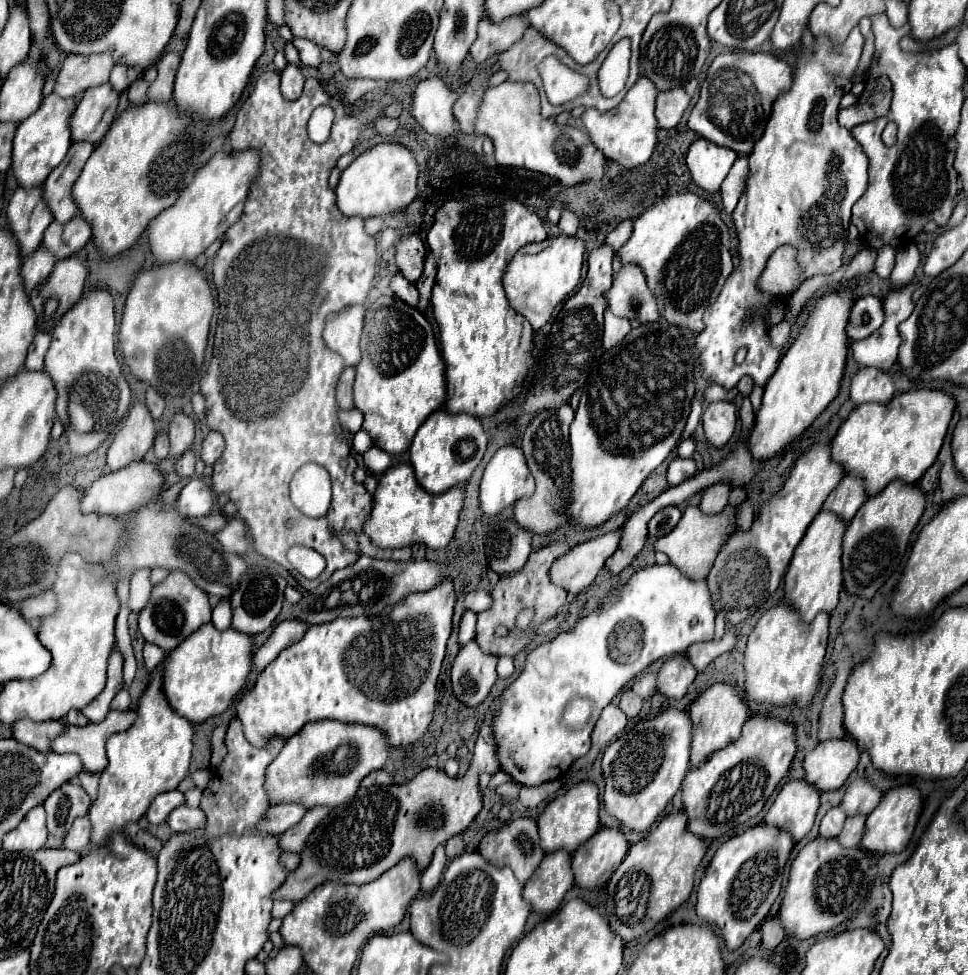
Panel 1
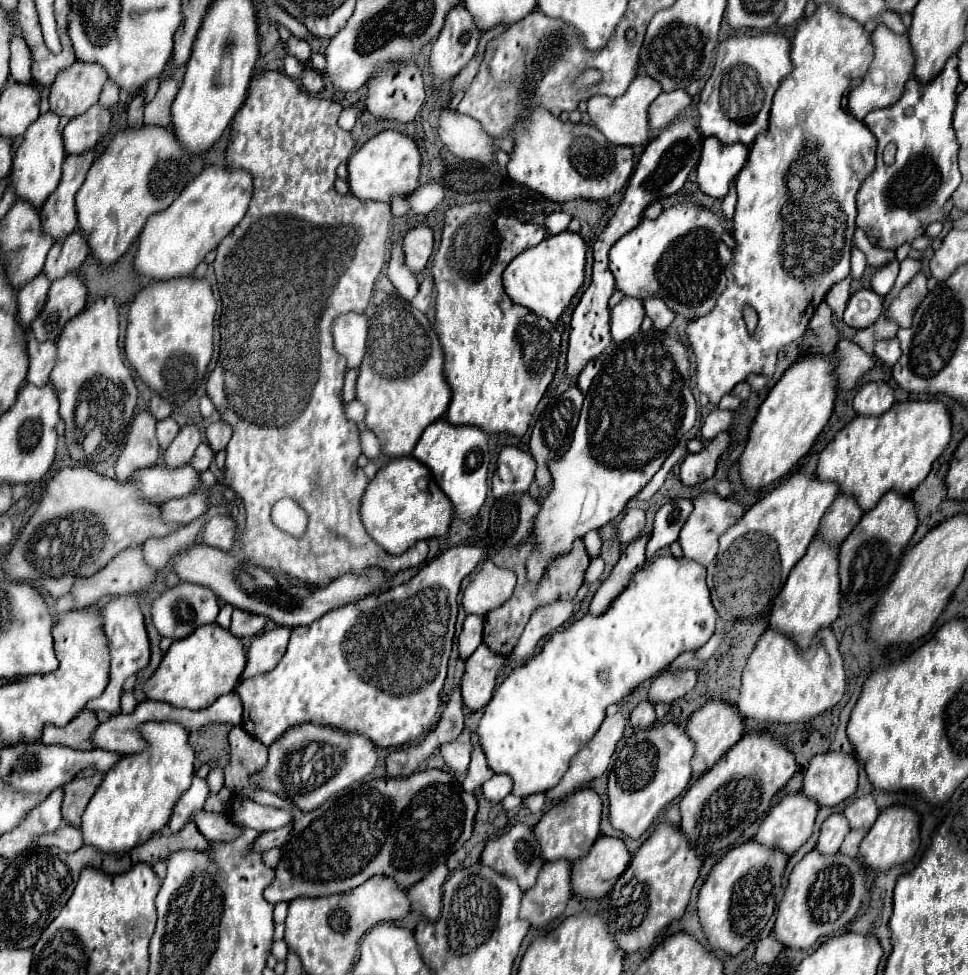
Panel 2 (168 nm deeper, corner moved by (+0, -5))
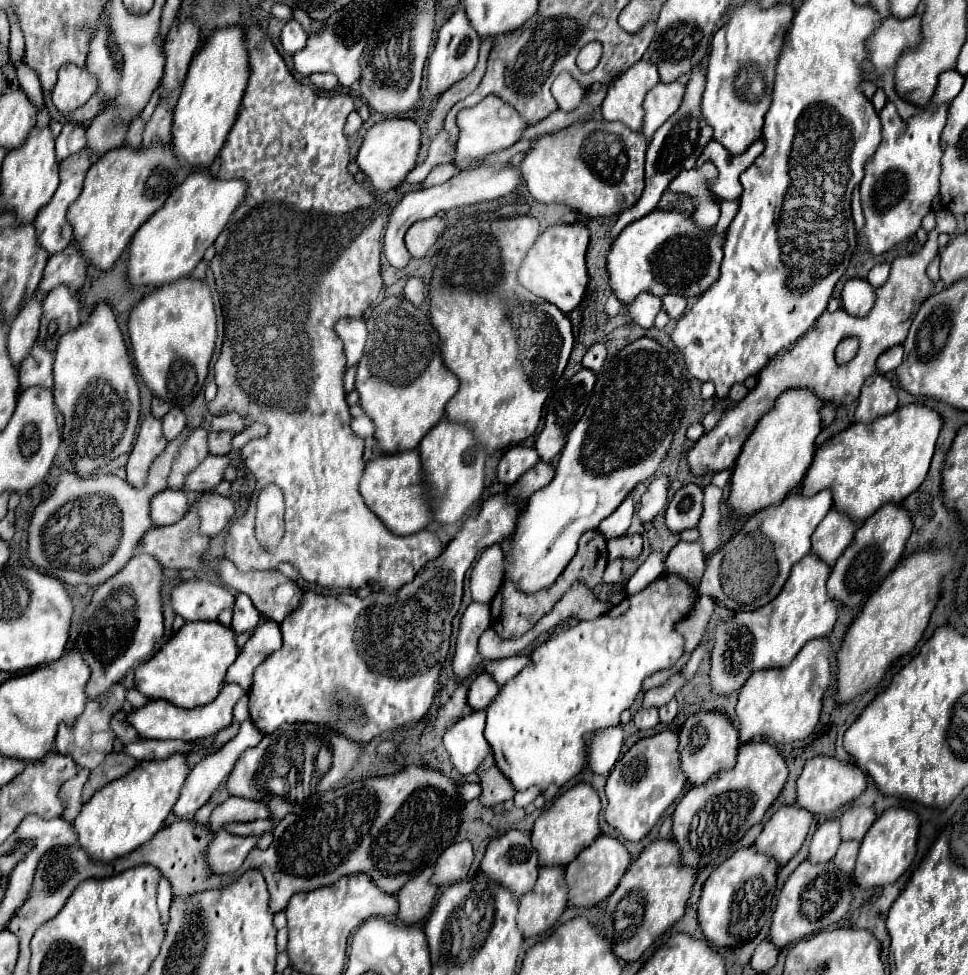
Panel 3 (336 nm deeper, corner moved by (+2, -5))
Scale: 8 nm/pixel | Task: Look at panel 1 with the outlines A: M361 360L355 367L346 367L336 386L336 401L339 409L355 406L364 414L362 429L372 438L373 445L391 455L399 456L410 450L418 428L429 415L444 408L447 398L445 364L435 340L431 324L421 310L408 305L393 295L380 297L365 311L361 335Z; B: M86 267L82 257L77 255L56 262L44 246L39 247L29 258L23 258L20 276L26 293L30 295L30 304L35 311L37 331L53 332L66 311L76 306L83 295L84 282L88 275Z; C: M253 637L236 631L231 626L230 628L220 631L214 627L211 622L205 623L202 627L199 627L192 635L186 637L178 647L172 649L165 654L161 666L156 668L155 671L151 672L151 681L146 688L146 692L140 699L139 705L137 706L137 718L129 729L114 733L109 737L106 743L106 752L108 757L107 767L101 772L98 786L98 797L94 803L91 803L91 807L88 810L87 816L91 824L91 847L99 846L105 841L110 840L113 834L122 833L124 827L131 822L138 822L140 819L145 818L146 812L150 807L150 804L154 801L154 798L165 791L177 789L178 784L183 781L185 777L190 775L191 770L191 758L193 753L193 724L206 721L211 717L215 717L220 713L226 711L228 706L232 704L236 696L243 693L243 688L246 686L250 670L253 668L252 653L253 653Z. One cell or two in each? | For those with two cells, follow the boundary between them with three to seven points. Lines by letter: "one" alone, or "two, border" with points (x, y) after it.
A: two, border (356, 369), (352, 385), (354, 405)
B: two, border (57, 262), (52, 267), (48, 277), (29, 294)
C: two, border (161, 665), (162, 688), (167, 702), (193, 723)

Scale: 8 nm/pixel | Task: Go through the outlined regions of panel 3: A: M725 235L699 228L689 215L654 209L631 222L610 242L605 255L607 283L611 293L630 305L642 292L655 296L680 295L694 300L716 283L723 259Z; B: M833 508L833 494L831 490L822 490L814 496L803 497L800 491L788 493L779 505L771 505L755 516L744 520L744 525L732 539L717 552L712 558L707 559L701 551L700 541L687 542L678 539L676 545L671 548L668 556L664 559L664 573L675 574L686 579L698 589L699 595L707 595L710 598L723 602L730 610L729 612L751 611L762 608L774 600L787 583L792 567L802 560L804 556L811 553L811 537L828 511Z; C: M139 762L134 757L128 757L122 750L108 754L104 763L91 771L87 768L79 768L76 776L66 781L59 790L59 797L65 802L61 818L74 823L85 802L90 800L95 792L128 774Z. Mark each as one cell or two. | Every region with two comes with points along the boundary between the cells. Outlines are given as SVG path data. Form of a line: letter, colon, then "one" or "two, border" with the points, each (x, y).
A: one
B: two, border (707, 559), (703, 573), (697, 587)
C: two, border (91, 771), (82, 789), (82, 800), (84, 803)

